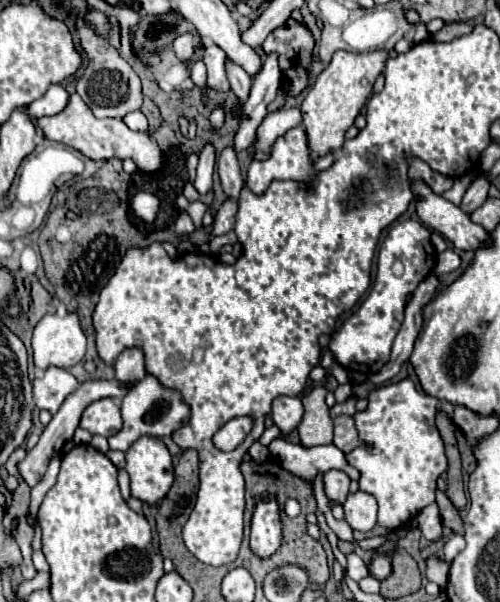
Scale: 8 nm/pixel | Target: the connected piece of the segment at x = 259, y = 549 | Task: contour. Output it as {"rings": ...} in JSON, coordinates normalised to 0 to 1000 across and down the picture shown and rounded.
{"rings":[[[528,826],[508,849],[504,859],[504,885],[500,885],[500,912],[516,925],[540,925],[564,902],[560,892],[560,859],[556,836],[544,826]]]}

